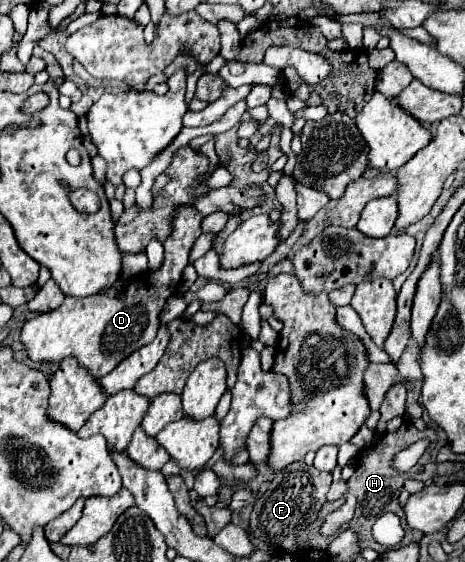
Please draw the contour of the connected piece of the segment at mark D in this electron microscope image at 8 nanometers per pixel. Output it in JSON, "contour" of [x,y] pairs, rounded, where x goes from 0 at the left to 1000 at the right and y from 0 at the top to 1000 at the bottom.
{"contour":[[[411,368],[381,372],[372,390],[372,415],[351,432],[355,464],[329,486],[303,486],[273,514],[265,532],[243,532],[226,525],[200,525],[183,532],[140,528],[135,543],[110,557],[75,560],[45,585],[45,610],[58,635],[75,646],[131,646],[140,635],[161,635],[166,646],[204,674],[239,664],[265,639],[286,625],[320,614],[342,585],[342,557],[359,532],[385,514],[385,500],[398,472],[406,468],[406,447],[419,425],[432,418],[432,379]]]}

